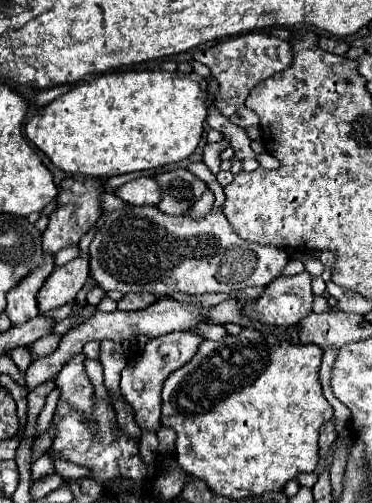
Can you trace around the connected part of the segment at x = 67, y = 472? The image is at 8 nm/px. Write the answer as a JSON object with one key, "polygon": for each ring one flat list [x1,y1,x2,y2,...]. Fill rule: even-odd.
{"polygon":[[49,453,49,457,51,457,53,463,55,463,55,471,57,471,63,479,81,479,81,477,85,477,85,475,89,473,85,467,79,467,79,465,75,465,75,463,69,463,69,461,61,459,61,457,53,457,51,453]]}

